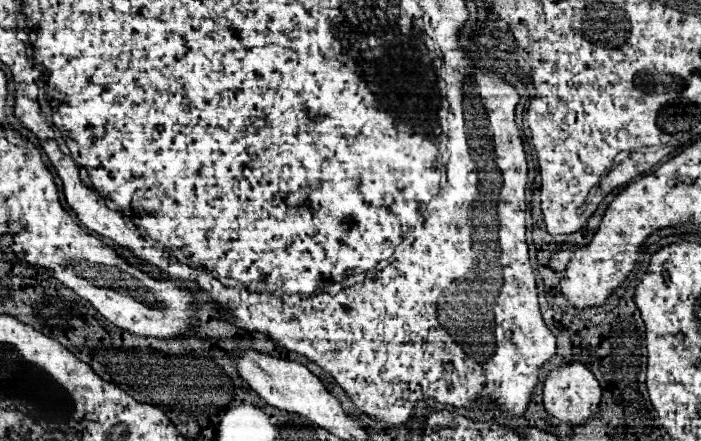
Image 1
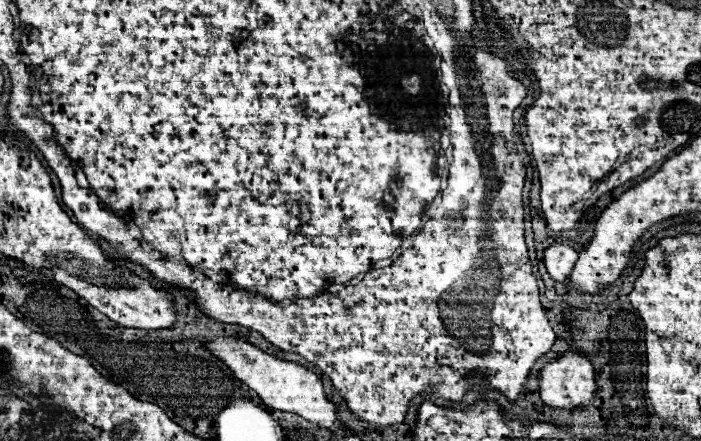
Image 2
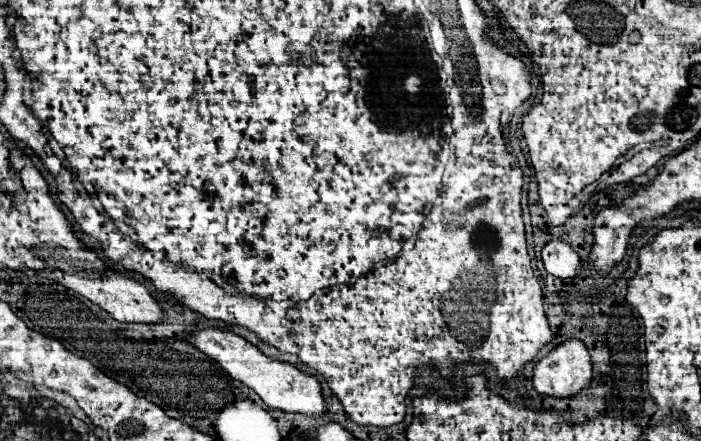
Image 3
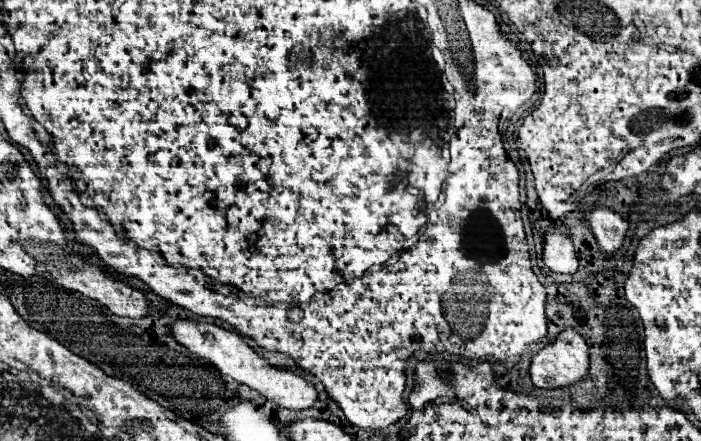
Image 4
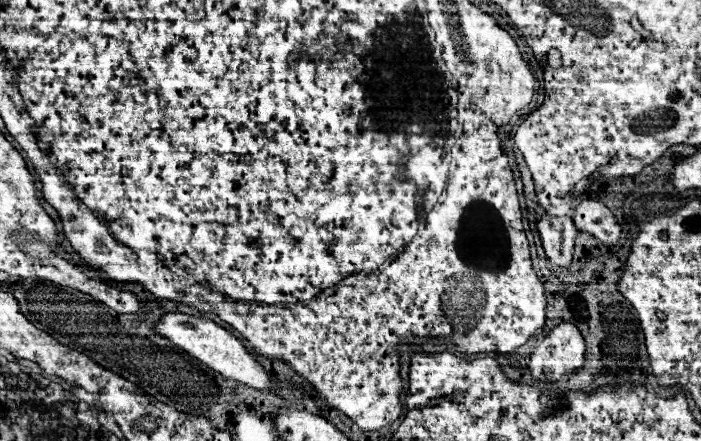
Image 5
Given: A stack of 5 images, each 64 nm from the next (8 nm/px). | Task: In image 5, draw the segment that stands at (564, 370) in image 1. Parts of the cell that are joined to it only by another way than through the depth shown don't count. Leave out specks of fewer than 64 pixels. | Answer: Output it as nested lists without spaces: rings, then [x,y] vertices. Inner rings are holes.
[[[560,322],[546,336],[538,340],[530,354],[530,372],[538,380],[556,382],[564,374],[582,368],[584,362],[584,338],[570,322]]]

